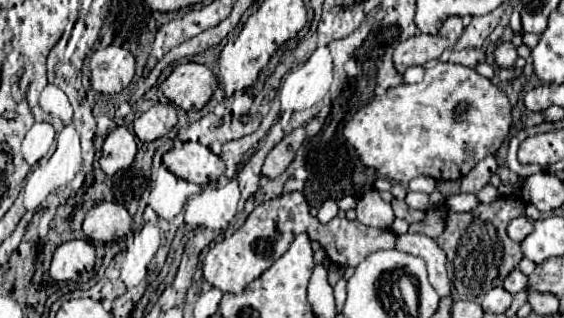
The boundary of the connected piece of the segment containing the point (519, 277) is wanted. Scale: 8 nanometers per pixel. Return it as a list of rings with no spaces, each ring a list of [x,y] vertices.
[[[515,269],[513,273],[509,273],[509,277],[504,280],[503,287],[509,291],[509,293],[517,293],[517,291],[521,291],[523,287],[525,287],[525,283],[527,283],[527,277],[519,271],[519,269]]]

